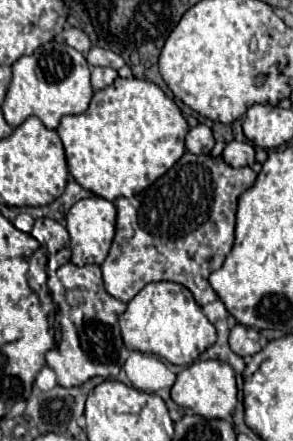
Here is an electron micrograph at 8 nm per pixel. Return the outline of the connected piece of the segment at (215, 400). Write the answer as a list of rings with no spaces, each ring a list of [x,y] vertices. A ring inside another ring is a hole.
[[[195,361],[193,365],[185,367],[179,375],[175,385],[171,387],[171,399],[185,409],[191,409],[195,415],[205,419],[227,419],[237,405],[237,387],[235,387],[235,371],[225,361]]]

